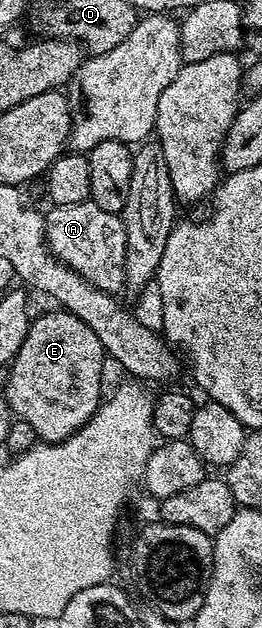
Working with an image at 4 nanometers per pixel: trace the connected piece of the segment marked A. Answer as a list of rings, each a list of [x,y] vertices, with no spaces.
[[[91,200],[71,205],[56,205],[49,211],[51,213],[45,214],[46,243],[54,256],[100,291],[121,294],[126,284],[124,275],[126,236],[121,216],[112,211],[103,211]]]

